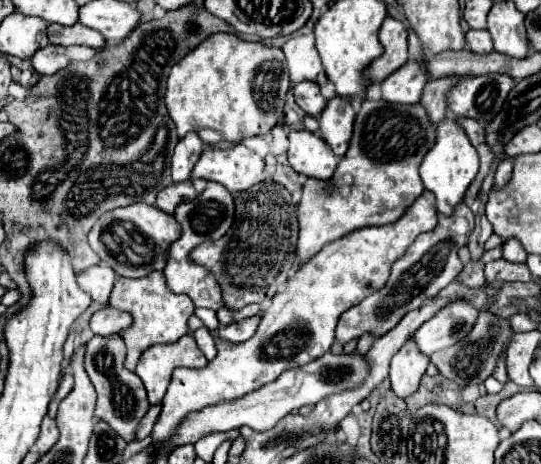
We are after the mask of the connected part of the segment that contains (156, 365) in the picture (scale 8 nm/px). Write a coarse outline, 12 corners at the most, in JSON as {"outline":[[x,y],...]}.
{"outline":[[195,339],[149,347],[135,373],[159,405],[175,367],[203,369]]}

